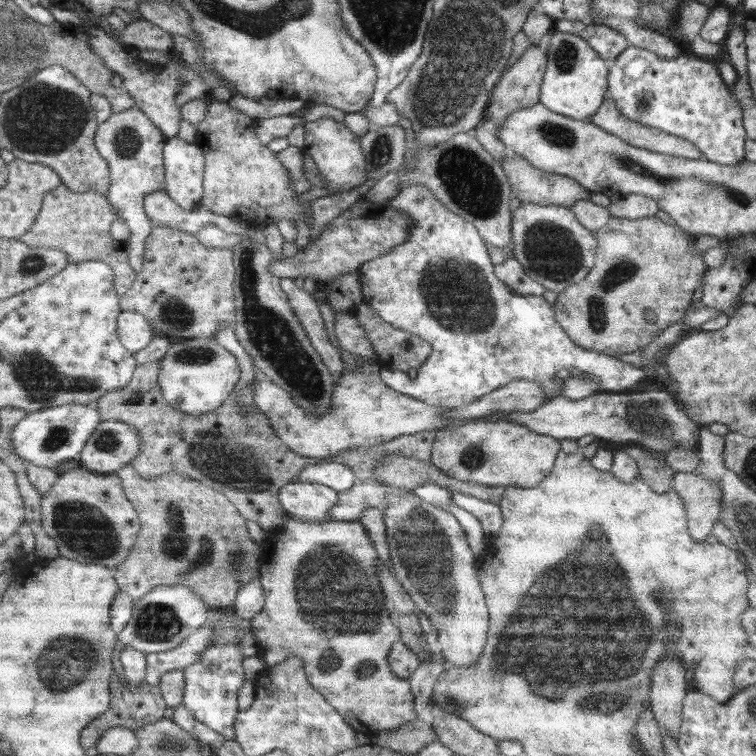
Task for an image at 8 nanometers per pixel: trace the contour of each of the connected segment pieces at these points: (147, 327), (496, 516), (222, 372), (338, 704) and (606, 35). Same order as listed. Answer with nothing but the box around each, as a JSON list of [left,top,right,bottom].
[[117,311,155,355],[451,492,503,537],[158,338,242,414],[251,517,418,733],[554,20,630,63]]

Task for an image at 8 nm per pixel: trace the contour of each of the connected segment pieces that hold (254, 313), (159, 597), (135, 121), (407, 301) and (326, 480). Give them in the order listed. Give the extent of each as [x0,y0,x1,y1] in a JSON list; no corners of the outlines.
[[233,241,333,414],[112,586,210,662],[95,107,167,274],[358,184,649,409],[297,462,356,493]]

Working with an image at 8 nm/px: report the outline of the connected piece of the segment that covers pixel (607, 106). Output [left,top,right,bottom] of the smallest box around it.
[590,98,702,160]

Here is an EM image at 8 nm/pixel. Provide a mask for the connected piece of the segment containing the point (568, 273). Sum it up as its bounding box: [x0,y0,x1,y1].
[511,202,597,290]

